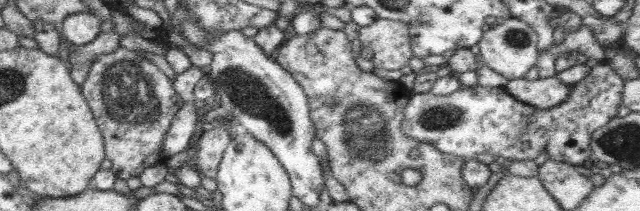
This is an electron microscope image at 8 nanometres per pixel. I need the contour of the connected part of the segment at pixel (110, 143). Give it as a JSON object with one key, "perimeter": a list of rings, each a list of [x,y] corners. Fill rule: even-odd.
{"perimeter":[[[118,46],[112,53],[102,55],[95,54],[89,72],[87,73],[87,75],[84,76],[86,80],[81,85],[81,94],[84,96],[86,103],[89,105],[89,108],[93,113],[95,122],[97,123],[97,126],[101,131],[106,151],[105,158],[109,159],[110,163],[112,163],[111,170],[114,172],[114,175],[116,175],[118,179],[127,180],[130,179],[130,177],[138,177],[138,175],[142,173],[143,169],[146,169],[146,167],[150,167],[152,164],[165,163],[166,157],[163,157],[163,155],[161,155],[162,142],[165,138],[166,132],[169,130],[170,124],[174,119],[175,113],[180,109],[180,106],[177,104],[177,99],[179,98],[179,95],[172,87],[173,80],[168,78],[168,76],[166,76],[166,74],[164,74],[164,72],[162,72],[162,70],[160,70],[158,66],[150,62],[150,60],[147,60],[146,58],[140,56],[138,52],[126,49],[122,46]]]}

